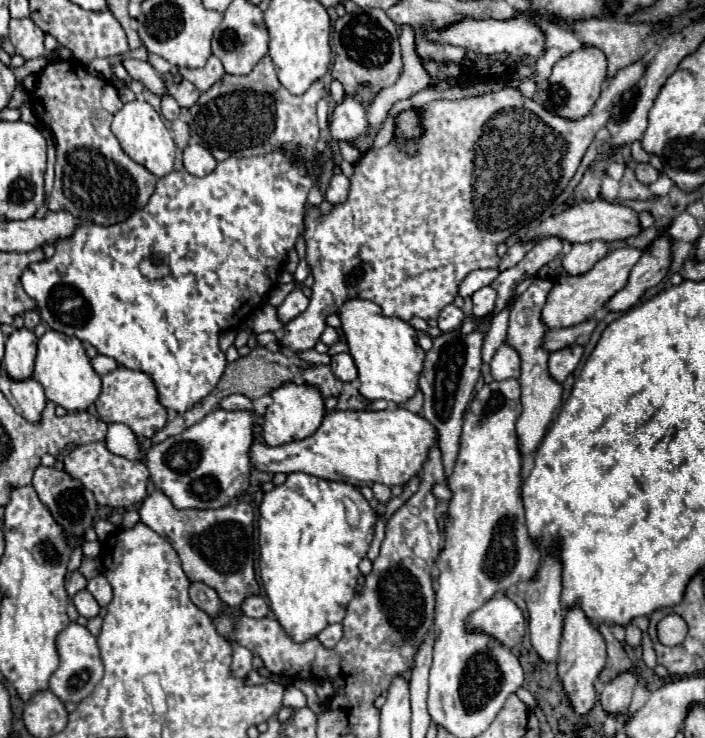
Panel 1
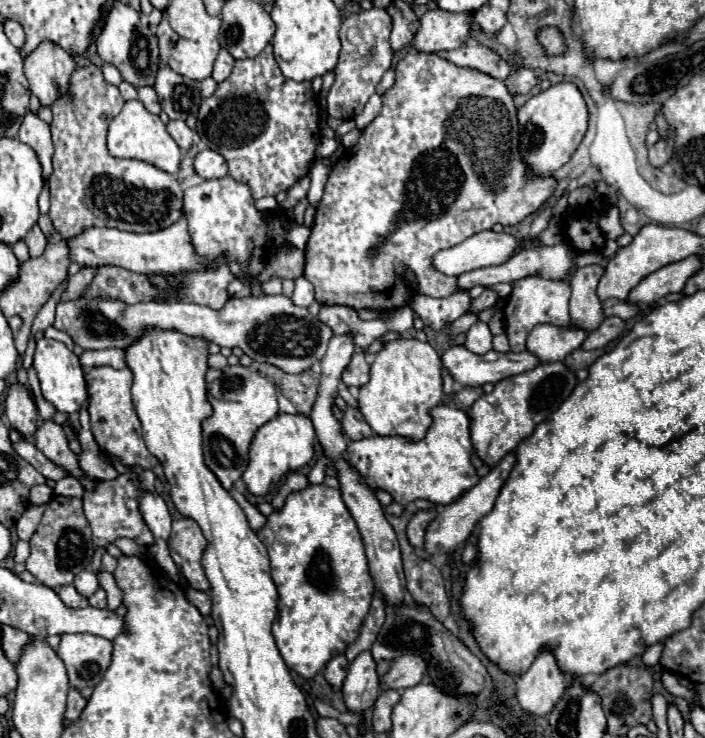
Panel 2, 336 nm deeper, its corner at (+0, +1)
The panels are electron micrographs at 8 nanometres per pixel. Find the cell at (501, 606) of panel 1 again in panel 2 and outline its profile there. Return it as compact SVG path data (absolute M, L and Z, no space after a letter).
M402 655L392 661L388 673L382 677L382 683L388 689L406 689L418 685L426 677L426 663L418 655Z

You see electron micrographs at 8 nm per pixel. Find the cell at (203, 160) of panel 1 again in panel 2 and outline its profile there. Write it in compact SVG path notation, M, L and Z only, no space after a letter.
M204 149L196 155L194 169L202 179L220 179L220 177L228 175L226 159L212 149Z

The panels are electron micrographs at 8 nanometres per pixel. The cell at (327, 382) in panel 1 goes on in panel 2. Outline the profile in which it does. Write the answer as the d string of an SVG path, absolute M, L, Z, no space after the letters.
M348 407L344 411L344 419L342 419L342 429L346 433L346 437L350 441L356 441L356 439L366 439L366 437L372 437L374 431L370 429L370 425L364 421L362 413L358 409L352 409Z

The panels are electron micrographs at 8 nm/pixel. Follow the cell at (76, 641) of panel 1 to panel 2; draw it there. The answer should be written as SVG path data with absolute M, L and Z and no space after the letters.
M90 633L64 635L58 647L58 657L66 665L72 687L96 687L110 667L112 641Z

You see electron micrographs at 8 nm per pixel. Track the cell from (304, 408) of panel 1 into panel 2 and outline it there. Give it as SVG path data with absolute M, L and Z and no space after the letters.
M280 413L266 425L262 425L250 445L250 461L242 475L248 491L256 497L264 497L278 485L290 471L304 467L314 455L314 427L312 421L304 415L286 415Z

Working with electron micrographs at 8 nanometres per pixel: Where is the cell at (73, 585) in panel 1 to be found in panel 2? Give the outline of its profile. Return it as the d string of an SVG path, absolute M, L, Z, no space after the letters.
M66 585L66 587L60 587L58 591L58 597L62 599L62 603L66 607L72 607L72 609L78 609L78 607L88 607L88 599L82 597L72 585Z

